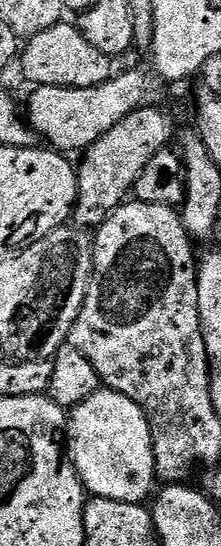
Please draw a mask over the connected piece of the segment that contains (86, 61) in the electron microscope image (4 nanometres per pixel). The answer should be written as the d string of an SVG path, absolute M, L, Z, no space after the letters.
M59 22L48 30L40 30L40 34L29 37L25 41L24 47L20 52L20 65L22 72L31 80L31 85L41 86L60 86L61 88L94 88L98 84L103 84L106 80L115 75L115 61L108 54L104 54L88 42L88 38L73 23Z

